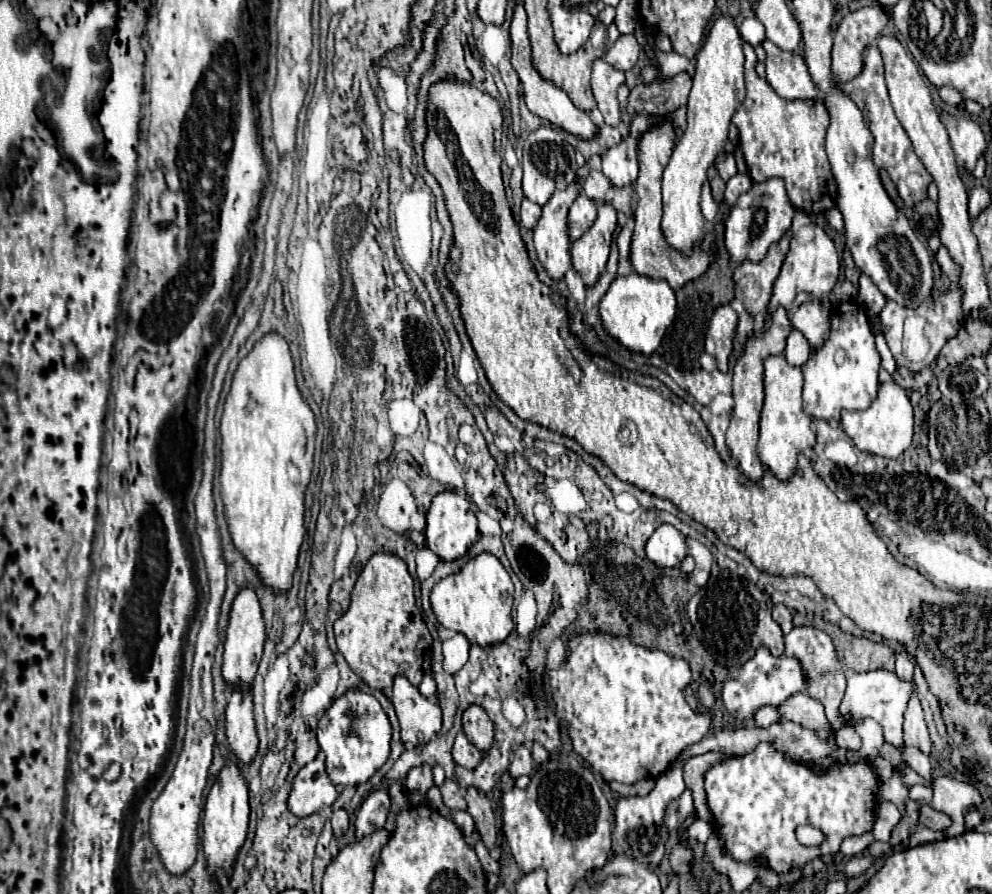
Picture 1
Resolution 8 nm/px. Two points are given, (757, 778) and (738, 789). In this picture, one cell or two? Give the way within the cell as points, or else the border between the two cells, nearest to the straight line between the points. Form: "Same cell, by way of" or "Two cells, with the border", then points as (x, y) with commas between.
Same cell, by way of (751, 773)

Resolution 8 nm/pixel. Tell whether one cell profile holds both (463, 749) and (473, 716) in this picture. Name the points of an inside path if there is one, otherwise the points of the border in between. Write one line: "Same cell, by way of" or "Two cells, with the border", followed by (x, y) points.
Two cells, with the border (463, 730), (464, 733), (466, 733), (466, 737), (474, 745), (476, 745), (478, 749), (481, 749), (483, 752)

